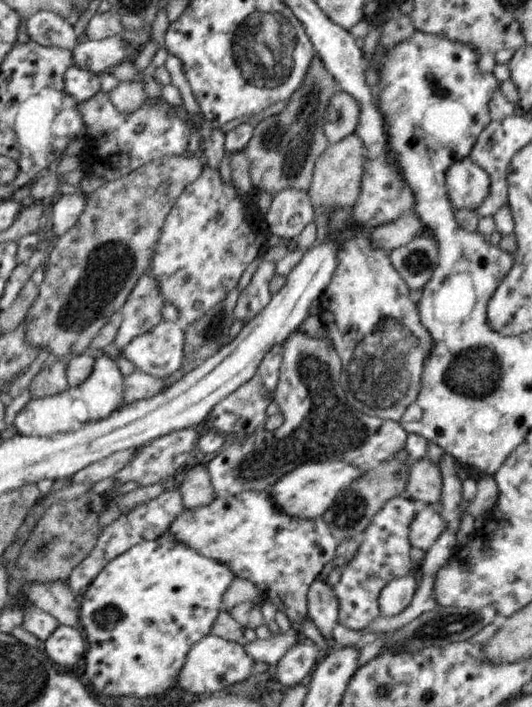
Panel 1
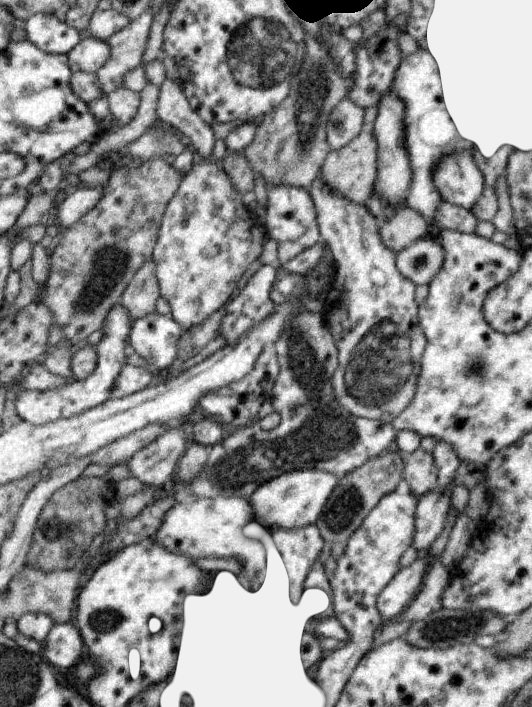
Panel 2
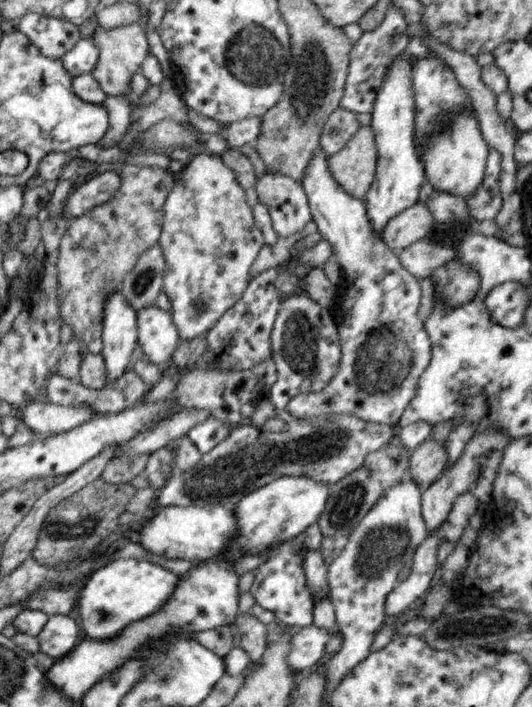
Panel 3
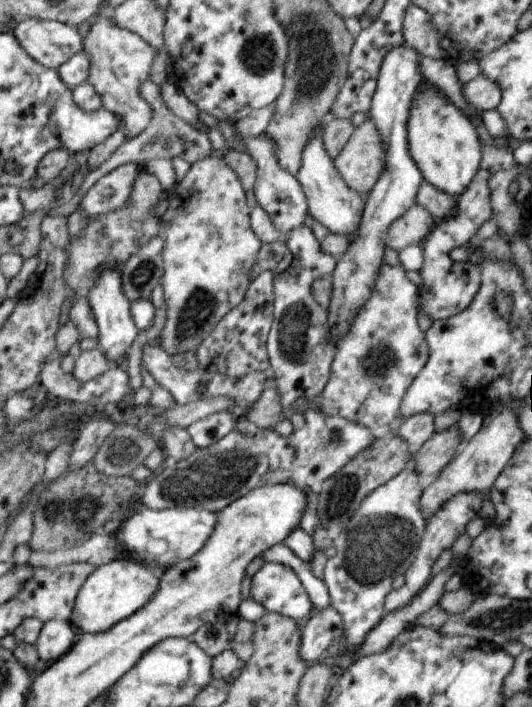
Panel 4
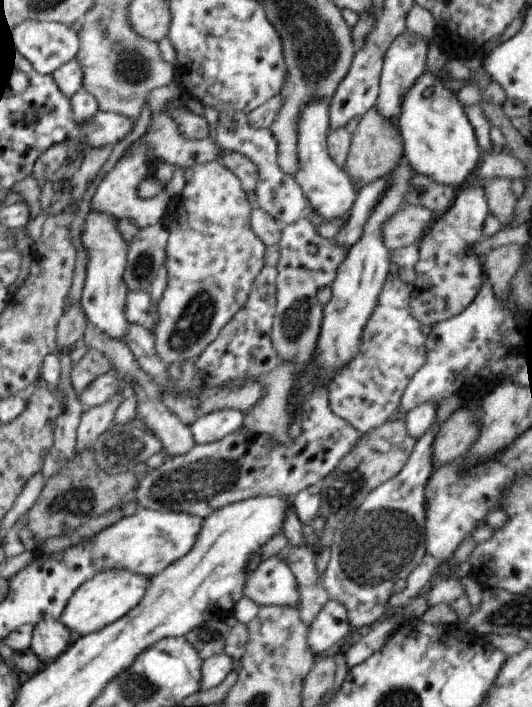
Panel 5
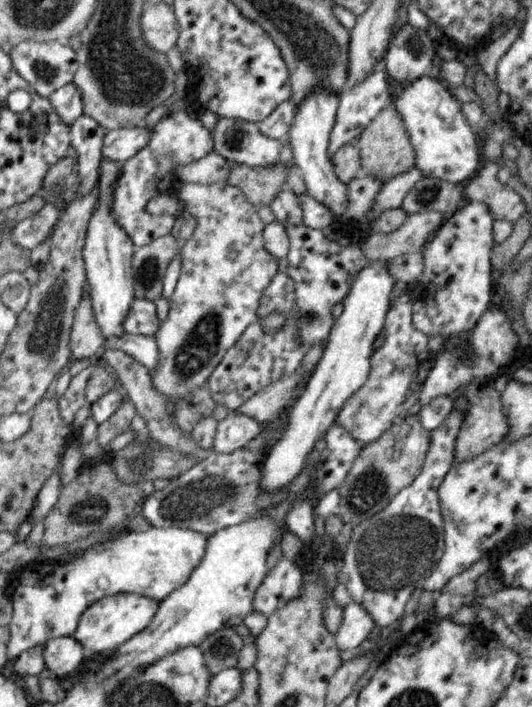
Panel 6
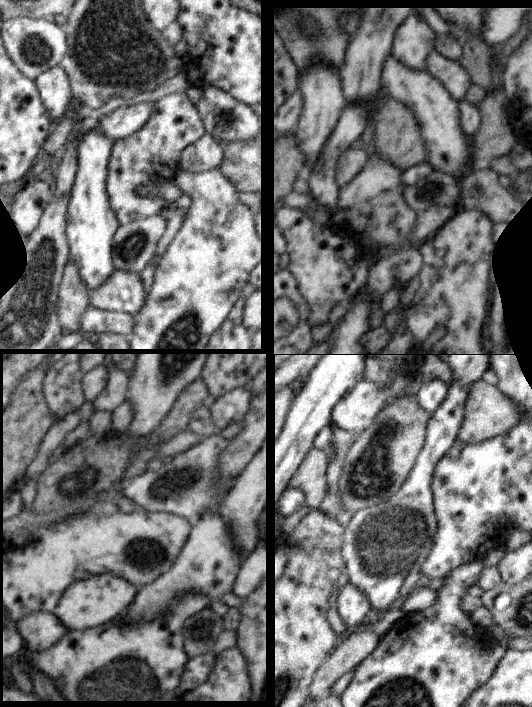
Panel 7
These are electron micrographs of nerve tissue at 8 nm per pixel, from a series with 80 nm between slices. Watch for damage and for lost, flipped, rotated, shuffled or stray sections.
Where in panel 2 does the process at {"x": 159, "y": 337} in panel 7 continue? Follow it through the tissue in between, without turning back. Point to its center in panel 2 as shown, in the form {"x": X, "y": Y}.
{"x": 207, "y": 237}

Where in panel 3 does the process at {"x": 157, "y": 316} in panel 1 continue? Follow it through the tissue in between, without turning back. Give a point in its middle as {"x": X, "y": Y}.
{"x": 142, "y": 286}

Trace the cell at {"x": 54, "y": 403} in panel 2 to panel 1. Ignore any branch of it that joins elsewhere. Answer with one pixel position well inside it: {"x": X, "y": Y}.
{"x": 101, "y": 396}

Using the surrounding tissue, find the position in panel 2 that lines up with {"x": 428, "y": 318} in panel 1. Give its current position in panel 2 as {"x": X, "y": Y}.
{"x": 429, "y": 317}

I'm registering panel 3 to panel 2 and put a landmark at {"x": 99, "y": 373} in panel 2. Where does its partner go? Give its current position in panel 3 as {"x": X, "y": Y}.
{"x": 105, "y": 381}

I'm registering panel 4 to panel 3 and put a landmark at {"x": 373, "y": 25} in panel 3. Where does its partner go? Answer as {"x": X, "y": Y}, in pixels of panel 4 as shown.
{"x": 372, "y": 25}

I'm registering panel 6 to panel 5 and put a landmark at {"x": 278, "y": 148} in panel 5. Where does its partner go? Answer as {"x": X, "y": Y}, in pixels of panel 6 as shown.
{"x": 283, "y": 160}

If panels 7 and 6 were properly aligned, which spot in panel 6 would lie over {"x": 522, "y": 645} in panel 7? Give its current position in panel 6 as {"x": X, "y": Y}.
{"x": 531, "y": 649}

